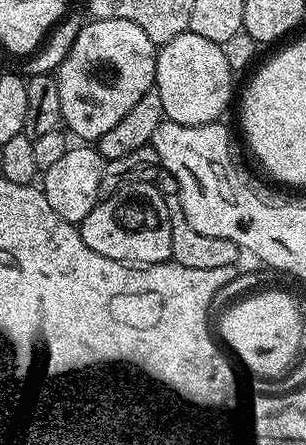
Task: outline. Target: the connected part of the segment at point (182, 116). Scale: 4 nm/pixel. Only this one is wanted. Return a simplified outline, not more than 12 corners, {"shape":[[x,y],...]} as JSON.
{"shape":[[185,30],[155,56],[164,116],[222,120],[233,72],[220,44]]}

